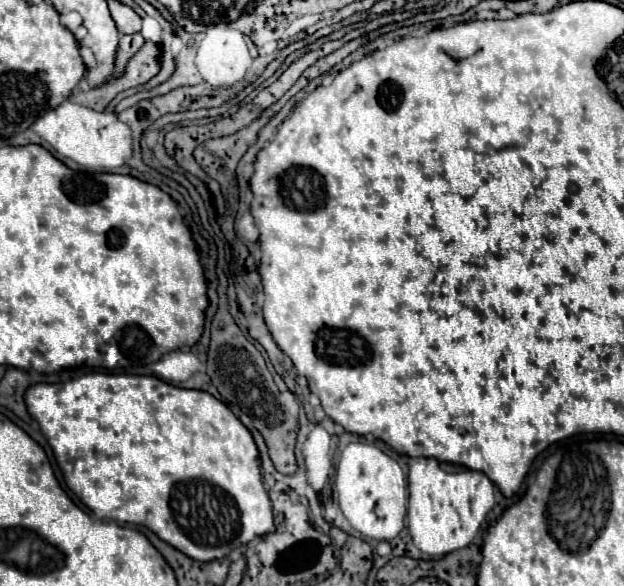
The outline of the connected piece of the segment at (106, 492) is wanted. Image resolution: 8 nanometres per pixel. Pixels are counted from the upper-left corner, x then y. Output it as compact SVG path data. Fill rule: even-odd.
M89 373L69 383L31 385L25 405L49 441L67 487L97 517L143 525L195 561L225 557L253 537L275 531L257 445L233 411L211 393L181 389L153 375Z

